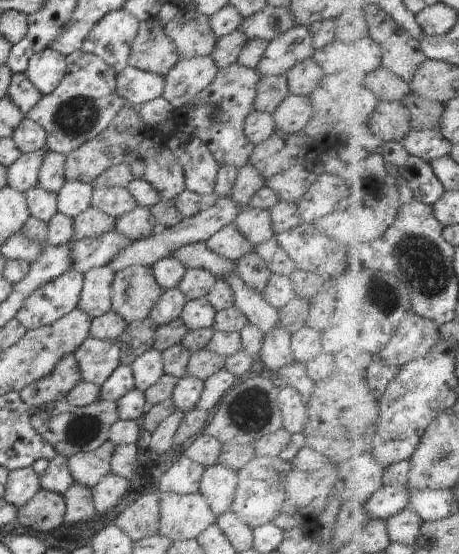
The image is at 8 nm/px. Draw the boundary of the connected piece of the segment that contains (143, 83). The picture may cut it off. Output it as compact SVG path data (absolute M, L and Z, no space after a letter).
M129 65L116 74L116 93L131 105L139 106L160 98L164 87L164 77Z

